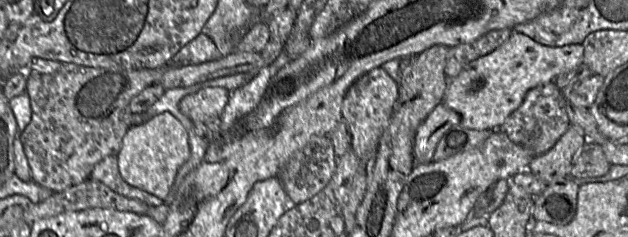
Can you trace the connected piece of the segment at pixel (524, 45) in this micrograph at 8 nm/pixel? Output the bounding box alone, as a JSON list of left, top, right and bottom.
[443,31,583,129]

